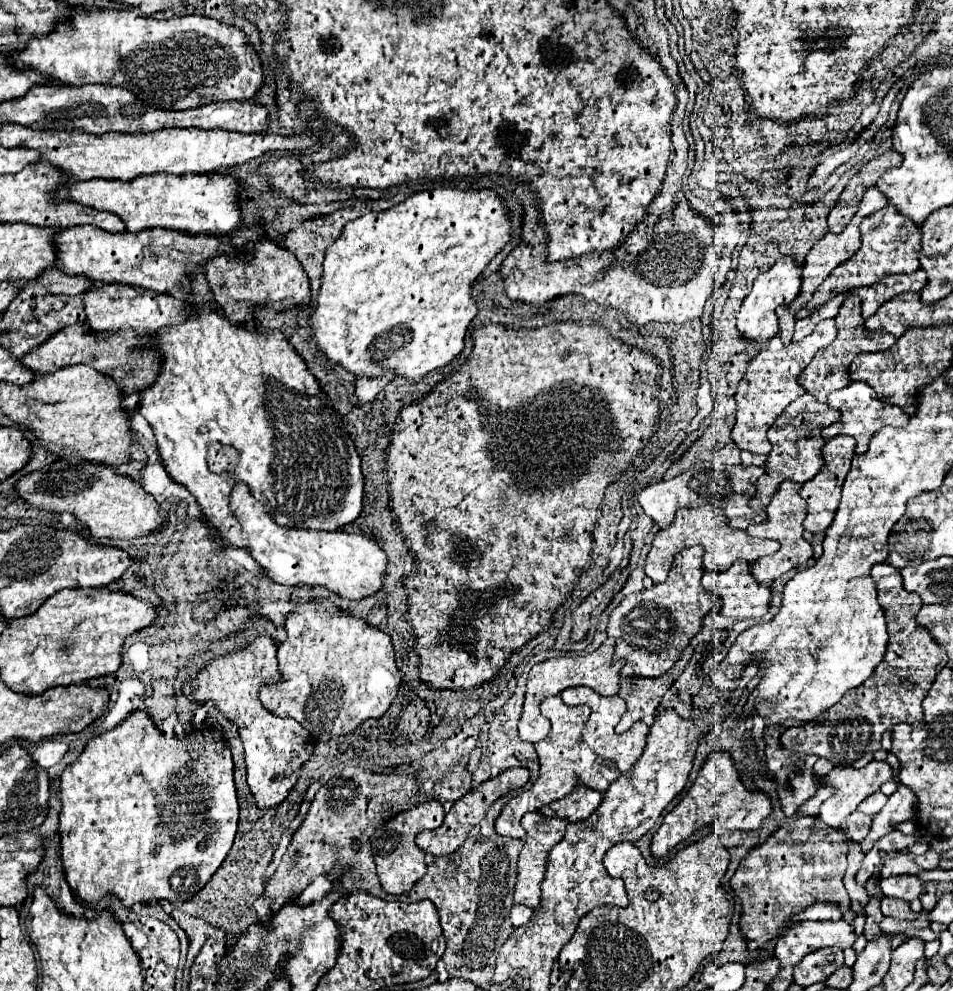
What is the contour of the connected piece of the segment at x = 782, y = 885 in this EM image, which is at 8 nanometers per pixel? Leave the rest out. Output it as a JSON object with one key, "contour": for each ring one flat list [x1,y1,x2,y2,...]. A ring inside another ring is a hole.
{"contour":[[800,815,784,823,764,845,746,855,730,885,742,903,740,931,752,945,768,947,768,941,780,935,782,925,792,915,816,901,836,901,842,913,850,907,842,885,842,875,846,873,846,847,842,841,844,837,818,817]]}

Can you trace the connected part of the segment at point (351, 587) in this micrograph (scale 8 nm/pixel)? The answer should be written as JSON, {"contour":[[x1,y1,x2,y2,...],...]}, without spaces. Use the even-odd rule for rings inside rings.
{"contour":[[236,483,230,493,230,509,242,531,248,535,248,553,264,569,264,573,282,585,324,585,348,599,362,599,382,589,386,571,386,555,380,545,364,535,346,531,320,531,304,527,278,525,264,505,256,501,244,483]]}

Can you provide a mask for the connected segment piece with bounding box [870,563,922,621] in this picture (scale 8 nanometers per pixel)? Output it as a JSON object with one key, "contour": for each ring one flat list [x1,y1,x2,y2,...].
{"contour":[[880,563,872,567,872,579,876,583,878,591,878,603,882,605,886,619,896,621,896,619,912,619,920,607,922,601,916,593,908,593,902,587,902,577,900,571,894,569,888,563]]}

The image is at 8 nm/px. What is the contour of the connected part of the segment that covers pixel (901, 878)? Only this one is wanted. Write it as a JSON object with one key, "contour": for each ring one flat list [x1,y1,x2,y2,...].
{"contour":[[892,875,880,883,886,897,912,901,922,893,922,883,916,875]]}

